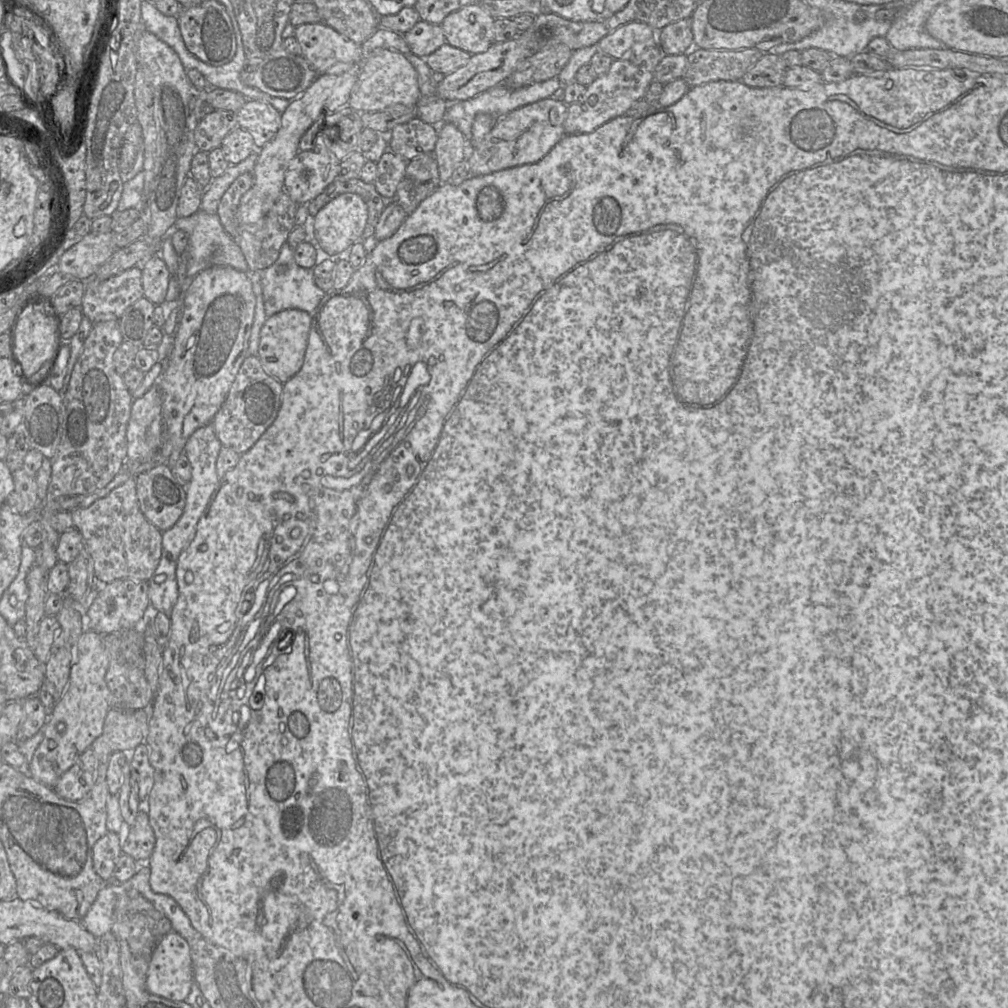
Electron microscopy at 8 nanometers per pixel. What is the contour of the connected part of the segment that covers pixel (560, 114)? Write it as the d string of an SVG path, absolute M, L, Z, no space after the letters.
M549 97L515 109L499 119L484 140L470 149L467 164L471 175L487 175L540 161L565 135L567 108L562 99Z

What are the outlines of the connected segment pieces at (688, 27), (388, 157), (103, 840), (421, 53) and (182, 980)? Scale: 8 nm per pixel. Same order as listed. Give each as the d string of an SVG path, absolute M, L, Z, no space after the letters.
M691 17L672 22L657 31L665 55L686 54L694 47Z
M387 149L377 163L374 181L377 192L387 201L394 199L398 184L403 179L409 161Z
M108 831L94 845L93 866L98 876L106 883L113 880L115 864L122 854L121 835Z
M419 20L414 27L404 34L410 52L420 58L426 58L444 43L445 35L441 25Z
M171 931L153 952L146 987L151 994L180 1002L186 1000L193 981L189 942Z

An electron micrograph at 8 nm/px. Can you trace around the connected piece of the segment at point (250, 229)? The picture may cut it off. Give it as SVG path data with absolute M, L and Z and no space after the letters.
M252 173L241 174L230 185L218 205L217 215L226 233L240 247L250 271L262 271L273 265L279 257L282 246L295 226L296 204L286 192L282 192L269 212L254 224L242 224L237 219L237 210L242 196L252 187Z

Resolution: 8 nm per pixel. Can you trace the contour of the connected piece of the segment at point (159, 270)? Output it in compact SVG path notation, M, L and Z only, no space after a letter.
M157 255L147 259L142 265L142 288L144 297L154 305L165 301L166 293L171 279L165 262Z

